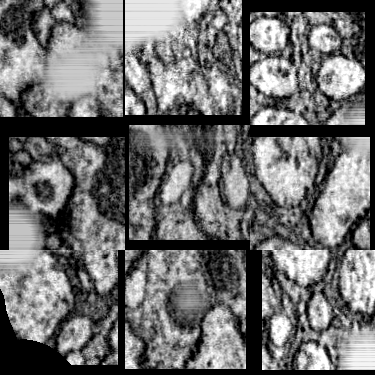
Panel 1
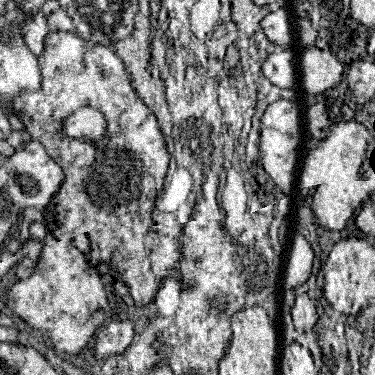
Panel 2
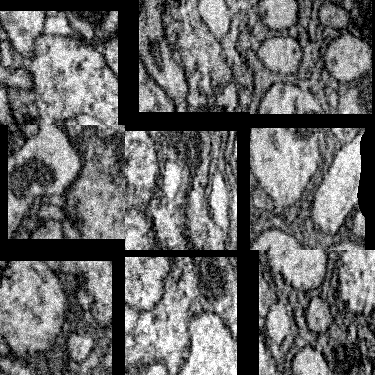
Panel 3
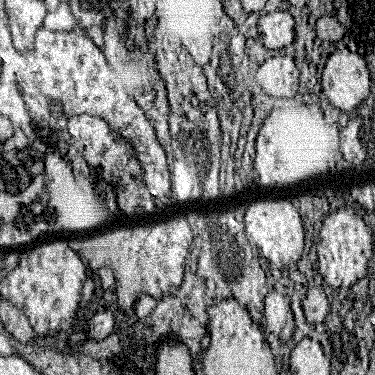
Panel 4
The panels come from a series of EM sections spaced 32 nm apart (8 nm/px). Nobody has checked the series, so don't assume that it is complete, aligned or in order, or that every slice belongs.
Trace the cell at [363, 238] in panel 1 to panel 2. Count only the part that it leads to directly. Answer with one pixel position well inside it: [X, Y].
[371, 220]

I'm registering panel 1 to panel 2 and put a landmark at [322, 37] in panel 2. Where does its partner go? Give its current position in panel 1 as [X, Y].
[348, 44]

